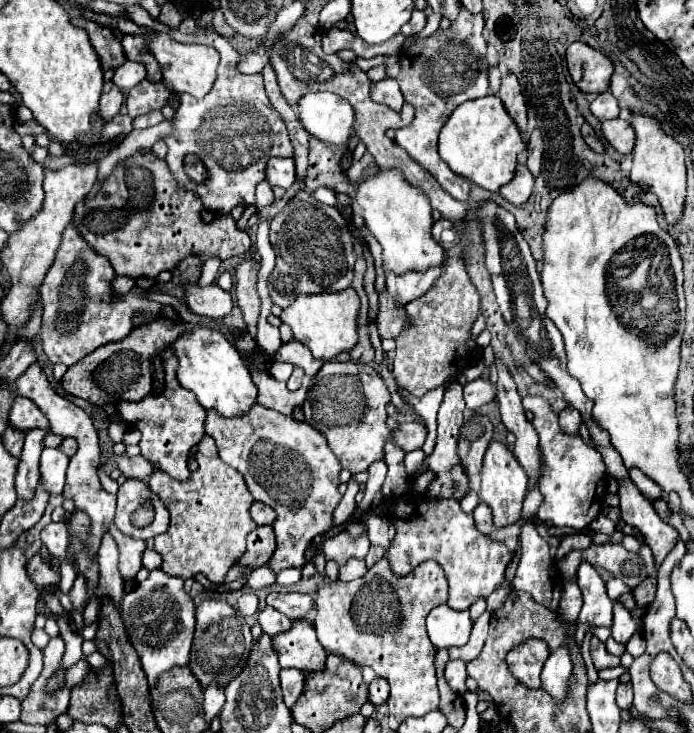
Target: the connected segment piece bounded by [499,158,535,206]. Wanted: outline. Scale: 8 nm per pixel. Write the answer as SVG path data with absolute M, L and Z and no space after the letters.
M521 158L521 160L519 160L519 166L517 166L517 170L515 170L515 178L513 178L511 182L507 182L499 192L501 192L501 196L503 196L505 200L509 200L511 204L521 206L521 204L525 204L527 198L531 196L533 184L535 184L535 180L533 180L531 172L527 170L525 160Z

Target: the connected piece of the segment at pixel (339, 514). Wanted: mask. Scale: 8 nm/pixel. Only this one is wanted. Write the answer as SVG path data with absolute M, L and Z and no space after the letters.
M351 478L349 480L349 488L347 488L347 492L345 492L345 496L343 496L343 500L339 502L339 506L337 506L337 512L335 512L335 526L341 526L351 514L353 514L353 510L355 510L355 494L359 492L359 484L355 482L355 478Z

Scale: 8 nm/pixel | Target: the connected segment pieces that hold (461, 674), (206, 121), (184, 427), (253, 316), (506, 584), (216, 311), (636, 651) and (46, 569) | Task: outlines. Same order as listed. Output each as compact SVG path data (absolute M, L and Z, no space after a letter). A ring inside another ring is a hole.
M449 660L445 666L445 680L447 684L457 692L457 694L465 694L465 678L467 678L467 670L465 670L465 662L463 660Z
M197 26L190 36L192 43L213 46L221 54L219 76L215 88L203 100L195 100L189 94L179 94L181 106L173 118L171 134L163 138L169 146L165 161L179 184L195 192L205 208L211 208L217 214L229 214L237 204L241 204L241 200L243 206L255 204L255 186L265 180L267 160L273 156L293 158L293 144L285 122L265 94L263 76L241 74L237 68L241 54L215 30ZM187 154L199 156L199 160L205 164L209 176L207 182L197 184L185 174L183 158Z
M175 358L163 360L163 372L165 372L165 388L161 394L147 394L139 402L127 402L119 400L117 410L121 418L129 424L133 424L143 436L139 442L141 456L147 458L153 464L163 466L167 474L173 474L173 478L187 478L191 472L187 468L187 456L189 450L201 442L203 438L203 418L205 408L199 406L195 394L189 390L183 390L175 378Z
M243 260L233 270L237 306L241 308L243 320L247 324L245 330L251 338L255 338L255 334L257 334L257 322L259 322L259 312L261 312L261 298L257 294L259 268L261 268L261 262Z
M504 580L503 583L486 599L487 611L492 612L498 608L507 599L508 593L512 588L511 582Z
M217 284L211 286L185 286L185 302L193 314L221 320L233 308L233 298L229 292L221 290Z
M636 632L626 644L626 651L634 658L639 657L645 652L646 642L643 636Z
M37 552L37 554L29 560L27 572L29 572L29 578L31 578L35 584L53 584L53 586L57 586L57 584L61 582L61 574L51 568L51 564L41 556L41 552Z

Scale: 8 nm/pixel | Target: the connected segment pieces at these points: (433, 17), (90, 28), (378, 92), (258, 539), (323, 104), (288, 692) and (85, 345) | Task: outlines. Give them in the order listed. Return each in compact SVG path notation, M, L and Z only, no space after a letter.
M429 6L426 7L424 10L427 16L427 24L423 28L423 30L419 33L420 36L427 37L433 34L440 25L441 16L432 12Z
M85 22L83 28L89 32L91 44L93 44L95 52L99 54L103 70L115 70L117 66L121 66L127 60L125 52L123 52L123 46L115 38L111 28L105 28L97 22Z
M387 78L381 82L371 82L371 98L379 104L387 104L395 112L399 112L403 106L403 94L399 90L397 80L393 80L393 78Z
M257 526L247 536L247 550L235 562L237 568L261 568L269 562L271 554L275 552L275 532L271 526Z
M313 92L299 98L299 122L325 144L345 144L353 136L355 112L347 100L333 92Z
M287 668L287 670L281 670L279 680L281 680L283 700L285 700L287 708L291 708L303 690L303 672L295 670L295 668Z
M67 226L55 264L47 272L45 284L41 286L41 340L51 364L63 362L71 366L83 356L95 352L99 346L123 340L131 332L131 318L135 312L157 314L161 310L161 304L147 300L145 292L139 288L133 288L127 296L115 294L109 286L113 278L115 272L111 262L101 254L95 254L95 250L91 250L91 246L75 234L73 226Z

